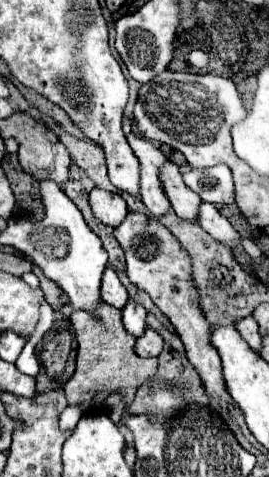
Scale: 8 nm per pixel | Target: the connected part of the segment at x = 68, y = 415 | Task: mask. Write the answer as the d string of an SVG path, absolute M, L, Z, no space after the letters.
M68 405L68 407L62 411L62 415L60 415L60 425L62 425L62 429L74 429L82 415L84 415L84 411L82 411L78 405Z

